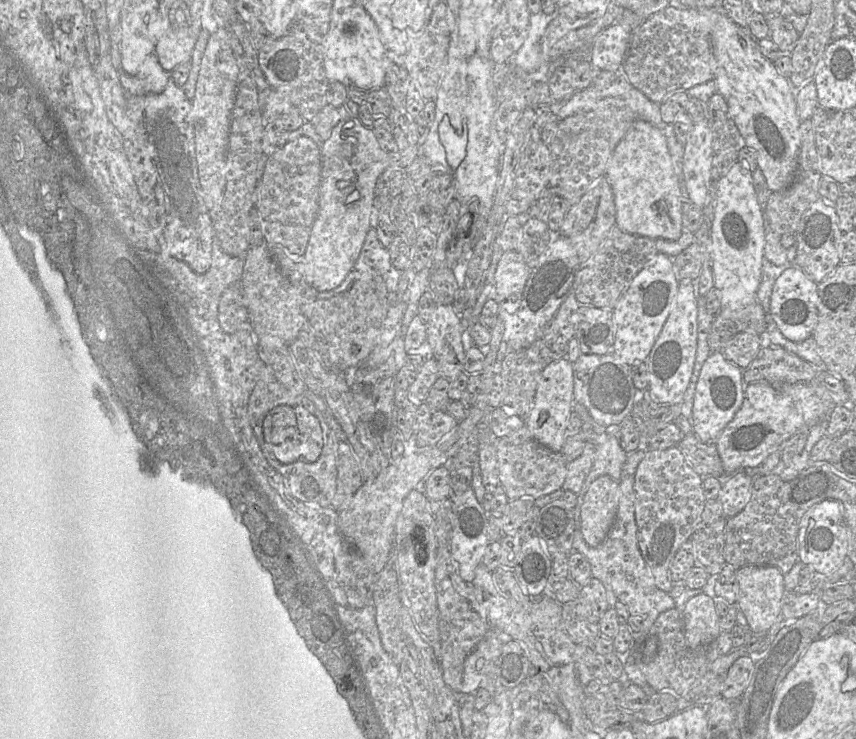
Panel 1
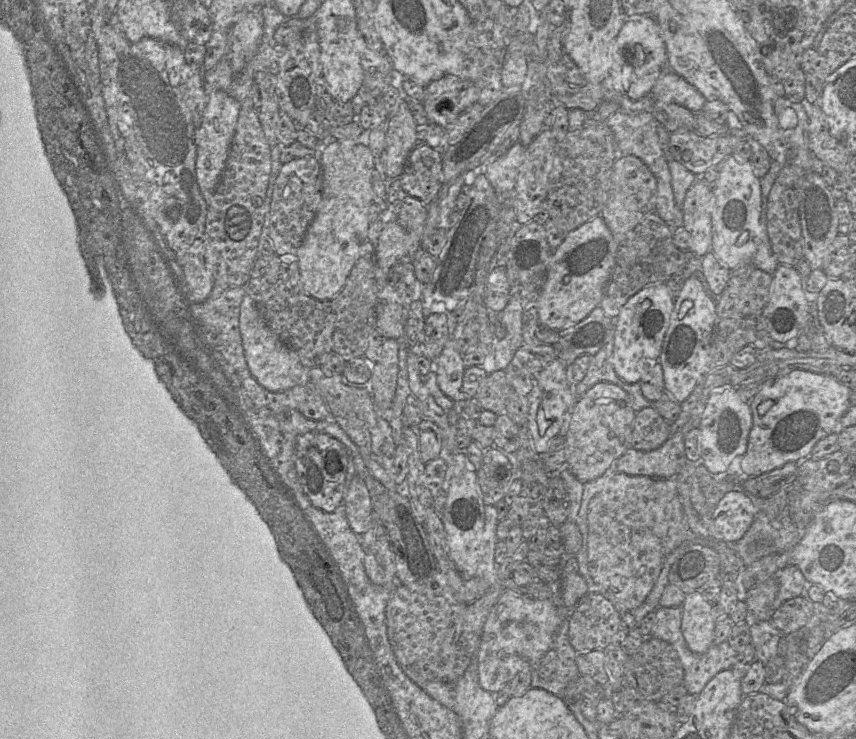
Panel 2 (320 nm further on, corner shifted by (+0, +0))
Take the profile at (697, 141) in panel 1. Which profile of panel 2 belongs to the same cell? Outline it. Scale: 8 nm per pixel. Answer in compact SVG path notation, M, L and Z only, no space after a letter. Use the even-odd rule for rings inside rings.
M698 178L686 193L681 206L683 226L689 232L689 249L693 255L704 257L710 251L713 231L713 185Z

